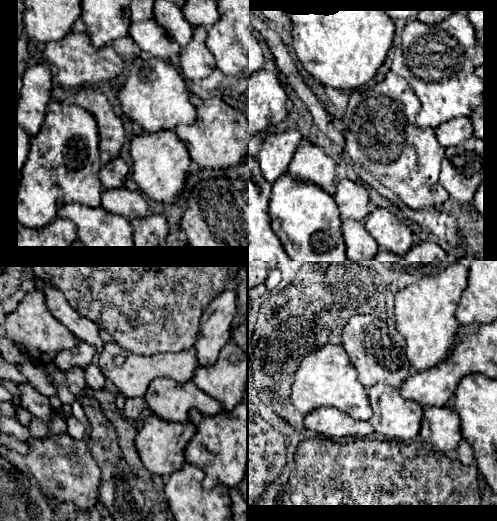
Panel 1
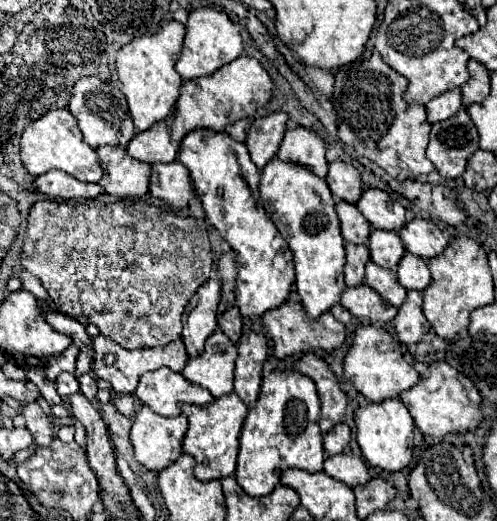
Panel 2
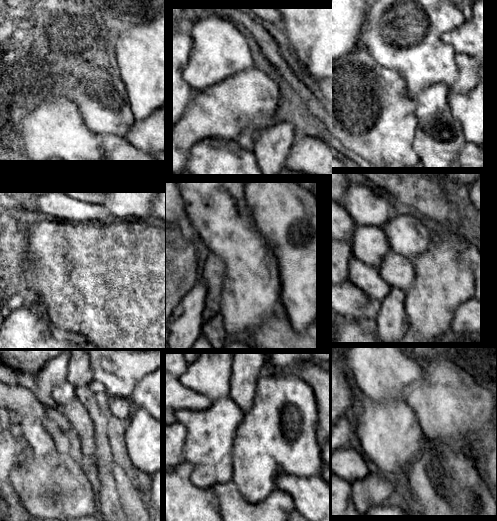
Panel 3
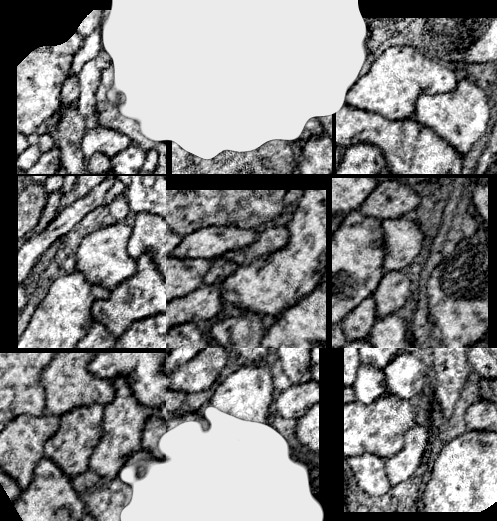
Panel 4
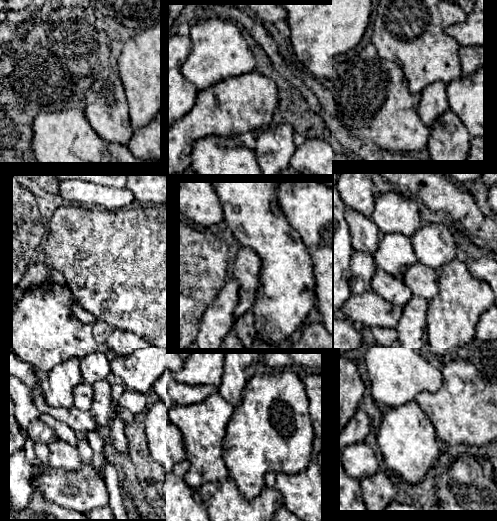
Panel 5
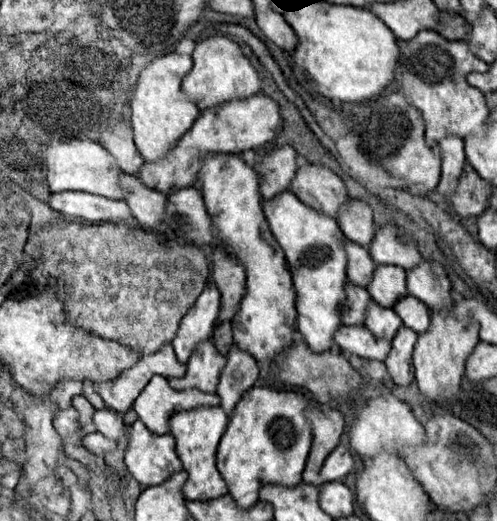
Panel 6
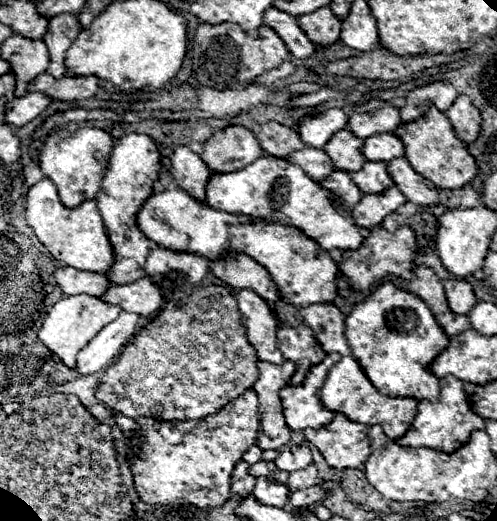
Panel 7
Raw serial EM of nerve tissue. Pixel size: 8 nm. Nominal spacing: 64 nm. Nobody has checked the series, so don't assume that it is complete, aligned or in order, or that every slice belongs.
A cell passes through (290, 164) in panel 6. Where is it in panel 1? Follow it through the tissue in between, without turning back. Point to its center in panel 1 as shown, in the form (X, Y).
(277, 150)

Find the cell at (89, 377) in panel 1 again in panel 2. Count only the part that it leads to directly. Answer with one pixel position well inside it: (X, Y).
(88, 384)

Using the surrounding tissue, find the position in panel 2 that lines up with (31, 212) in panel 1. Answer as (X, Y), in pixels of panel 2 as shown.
(254, 481)

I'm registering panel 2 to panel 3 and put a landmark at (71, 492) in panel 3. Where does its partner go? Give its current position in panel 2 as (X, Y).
(77, 489)

